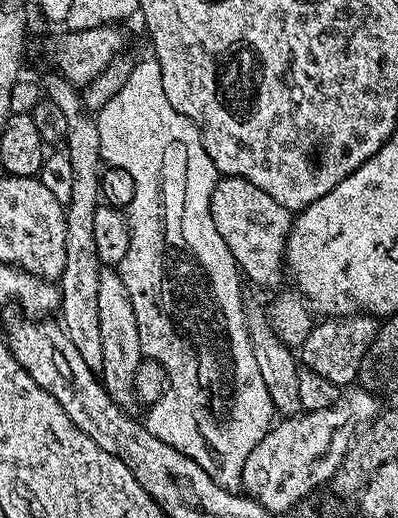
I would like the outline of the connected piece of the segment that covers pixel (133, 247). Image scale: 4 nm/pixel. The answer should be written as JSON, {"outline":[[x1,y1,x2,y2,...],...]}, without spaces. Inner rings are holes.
{"outline":[[153,59,138,62,134,66,128,77,128,82,121,88,120,93,114,95,113,99,109,100,109,103,105,103,103,109,97,113,95,126,97,127,100,158,109,163,110,167,121,167,125,171,129,171,129,175,133,175,133,183,135,184,133,203,127,206,125,210,127,225,131,229,131,238,127,244,125,259,119,261,117,272,120,279,125,283,127,294,133,303,133,315,137,315,137,331,141,335,141,347,144,354,159,362,162,366,162,372,165,374,165,384,162,386,160,398,146,410,148,413,147,417,145,416,145,424,148,431,157,435,157,439,181,447,186,457,198,461,204,469,211,471,214,470,214,465,220,465,223,470,217,473,218,480,223,483,231,483,227,481,233,480,234,477,236,480,237,475,242,474,245,459,249,459,249,453,253,451,253,447,257,447,257,443,261,443,261,439,265,439,265,435,273,427,277,410,274,403,269,399,269,387,265,387,265,379,261,379,261,370,257,368,257,359,253,355,253,345,247,334,248,314,243,313,243,289,239,286,241,270,235,264,229,247,225,247,225,239,221,239,217,227,213,224,211,196,221,174,215,168,213,159,209,159,209,155,201,143,199,128,185,115,175,111,165,97,161,83,161,67]]}

